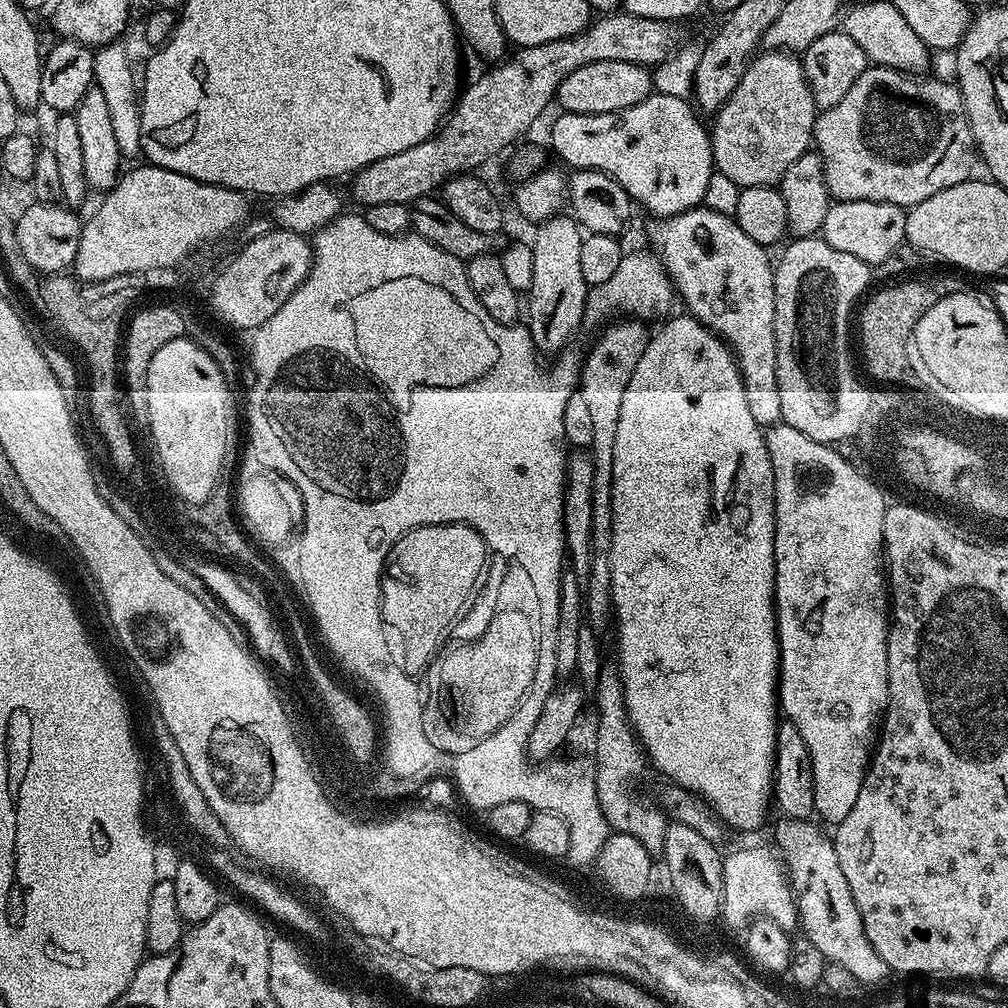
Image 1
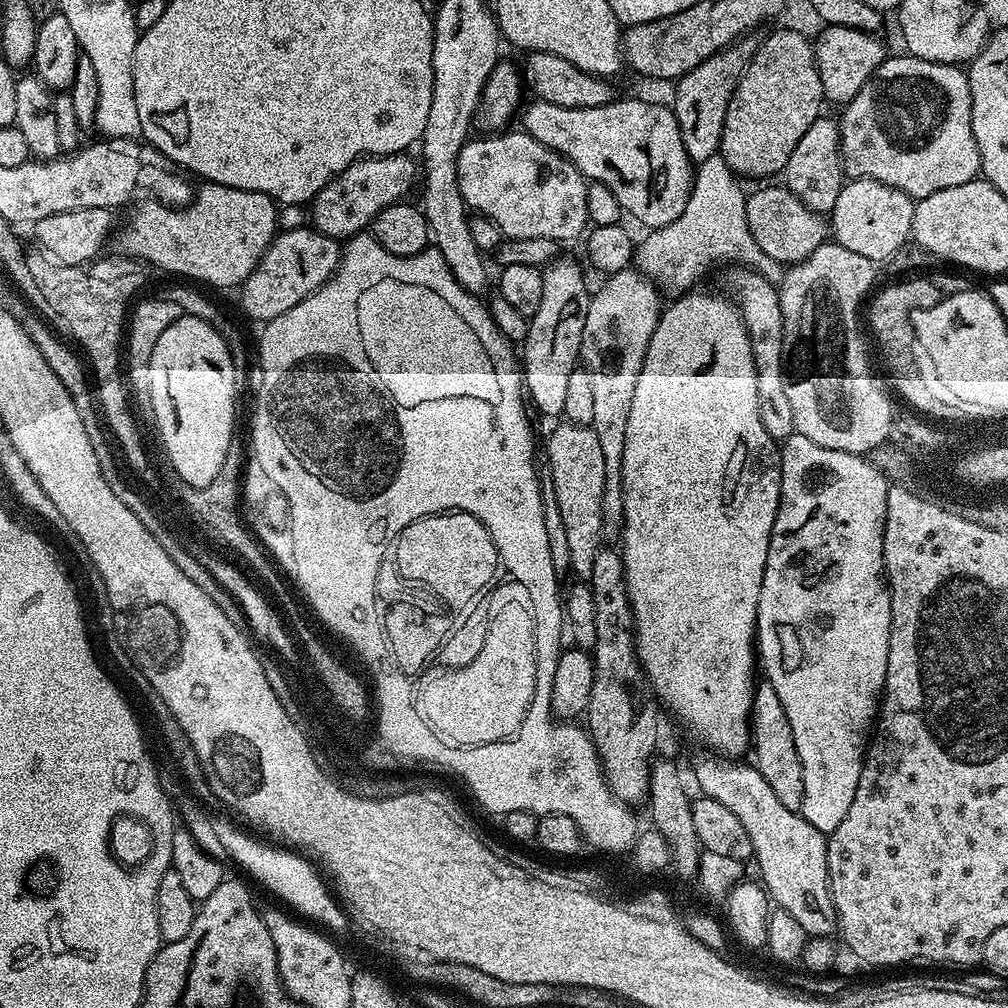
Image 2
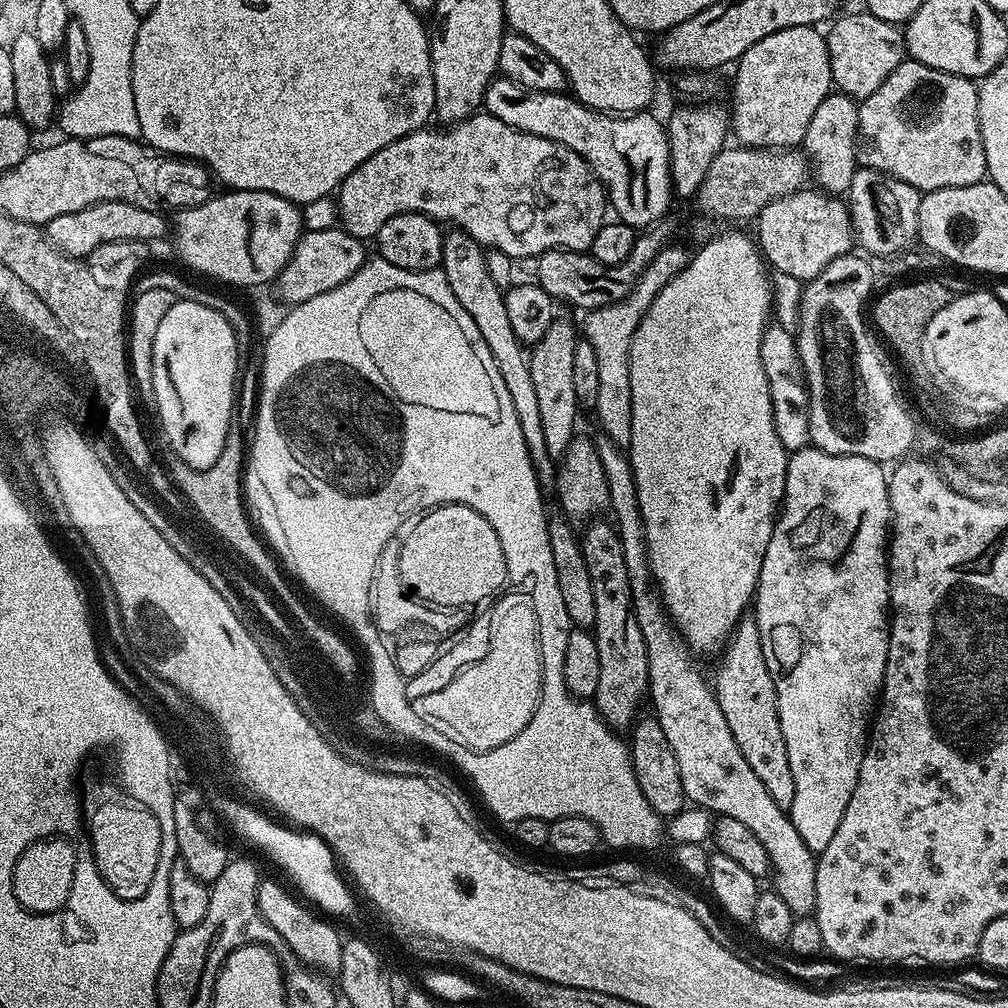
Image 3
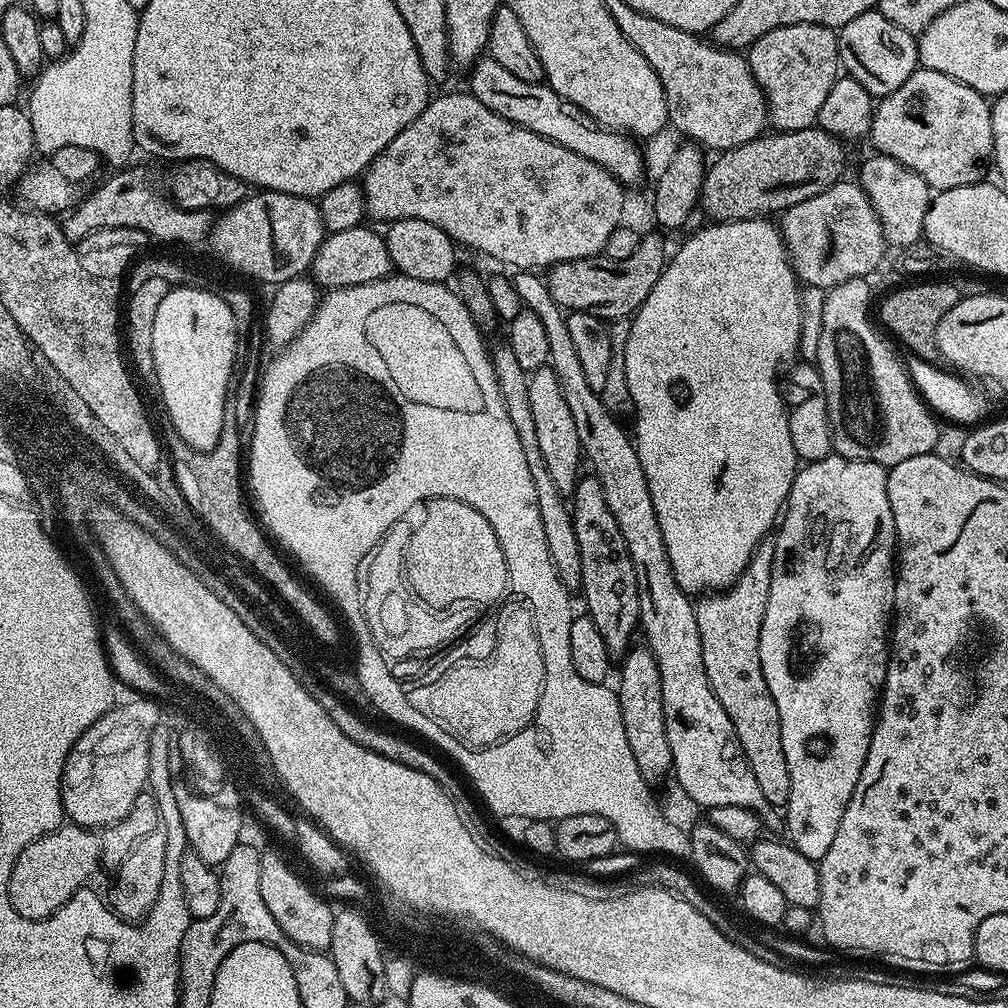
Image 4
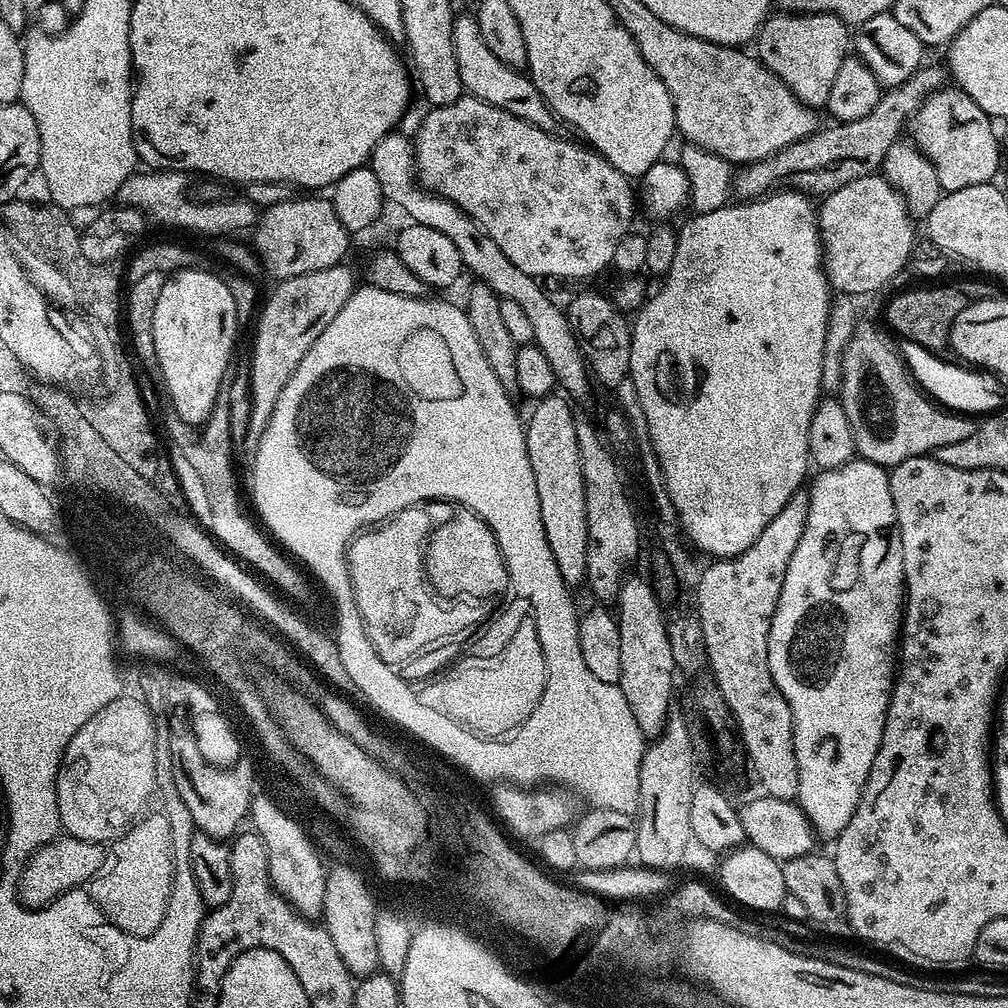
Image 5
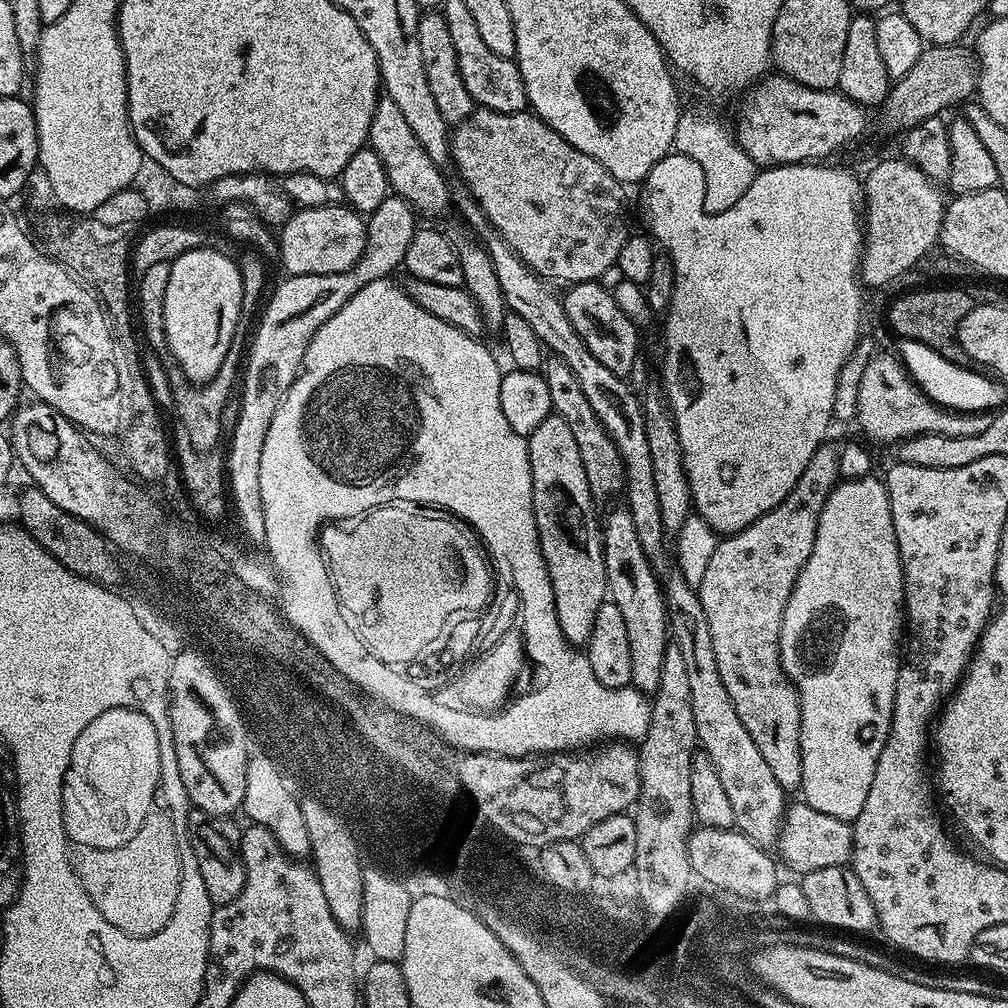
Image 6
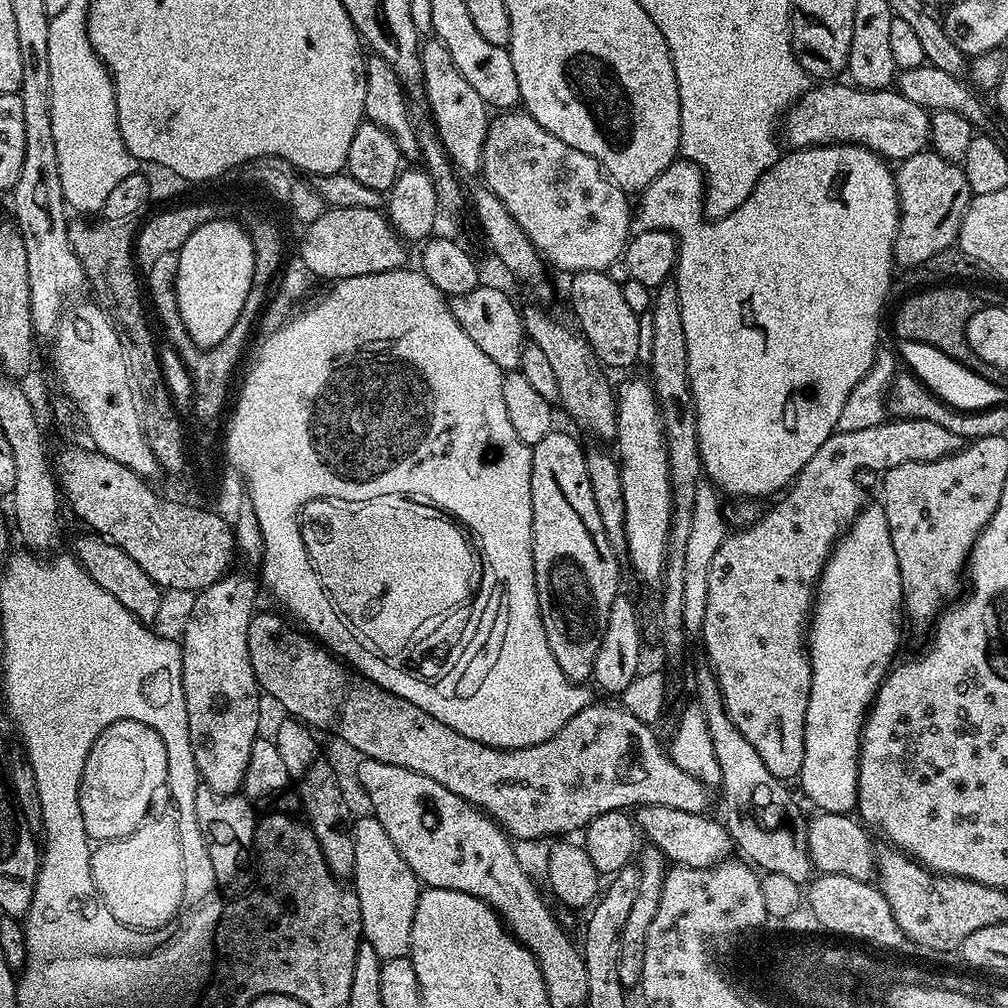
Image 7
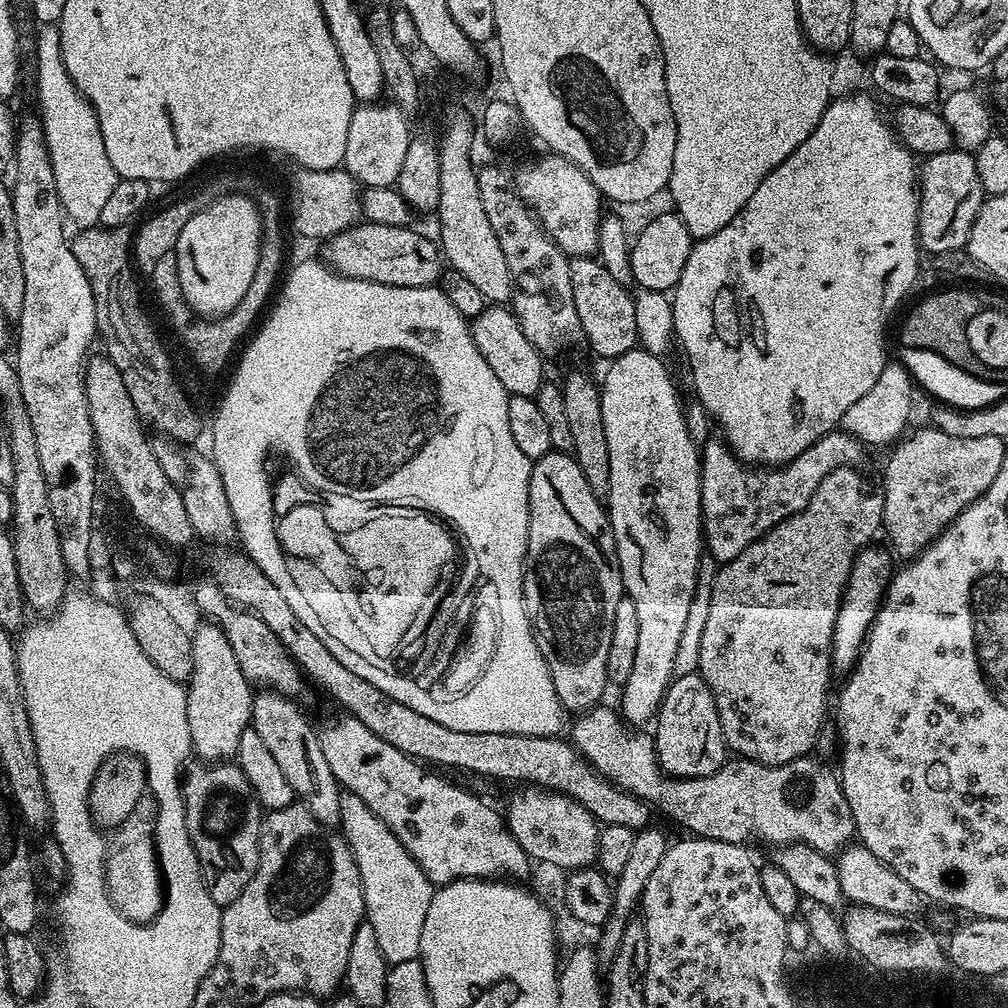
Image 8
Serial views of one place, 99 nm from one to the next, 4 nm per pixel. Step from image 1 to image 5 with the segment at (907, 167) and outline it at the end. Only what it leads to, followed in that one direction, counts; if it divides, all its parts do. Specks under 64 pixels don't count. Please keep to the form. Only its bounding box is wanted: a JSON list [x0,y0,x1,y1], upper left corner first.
[910,86,1000,192]

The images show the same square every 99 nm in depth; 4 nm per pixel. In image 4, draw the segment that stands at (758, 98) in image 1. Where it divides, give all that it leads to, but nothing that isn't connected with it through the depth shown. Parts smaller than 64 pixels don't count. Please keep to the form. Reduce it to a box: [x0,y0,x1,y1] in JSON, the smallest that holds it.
[746,24,842,132]

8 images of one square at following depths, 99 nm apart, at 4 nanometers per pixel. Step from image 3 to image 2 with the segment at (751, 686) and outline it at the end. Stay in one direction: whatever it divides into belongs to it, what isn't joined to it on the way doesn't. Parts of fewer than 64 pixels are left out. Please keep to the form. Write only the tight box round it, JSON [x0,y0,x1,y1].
[750,682,804,812]

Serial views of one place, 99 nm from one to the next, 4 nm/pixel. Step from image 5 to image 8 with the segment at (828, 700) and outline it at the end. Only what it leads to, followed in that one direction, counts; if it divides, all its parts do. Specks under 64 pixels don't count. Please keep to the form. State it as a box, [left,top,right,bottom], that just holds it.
[832,546,894,674]

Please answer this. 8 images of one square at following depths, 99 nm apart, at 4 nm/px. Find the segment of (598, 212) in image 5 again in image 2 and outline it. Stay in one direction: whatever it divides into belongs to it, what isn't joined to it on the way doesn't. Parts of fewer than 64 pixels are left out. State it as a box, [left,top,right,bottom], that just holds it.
[312,130,589,242]

